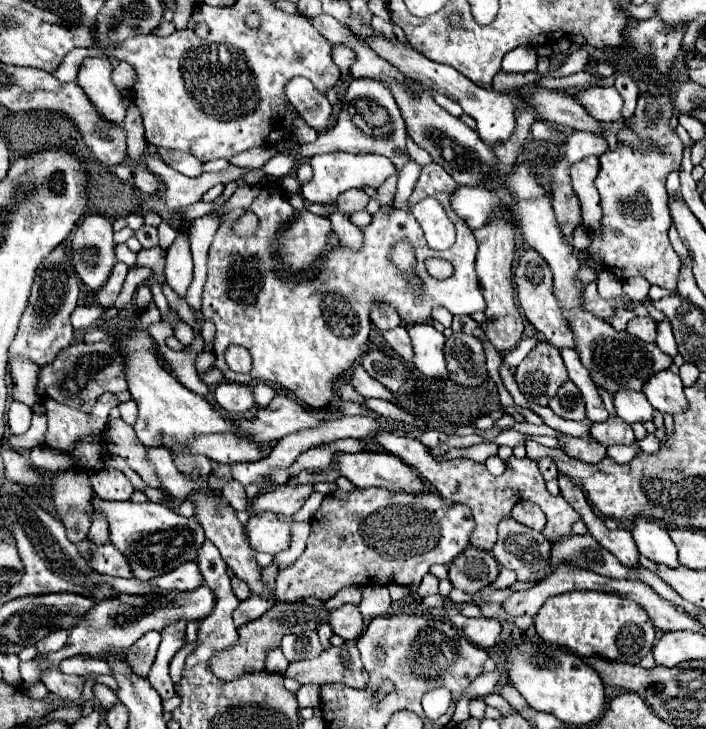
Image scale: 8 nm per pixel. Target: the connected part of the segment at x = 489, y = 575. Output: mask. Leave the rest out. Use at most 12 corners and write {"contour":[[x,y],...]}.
{"contour":[[466,548],[450,564],[454,588],[476,594],[498,576],[498,562]]}

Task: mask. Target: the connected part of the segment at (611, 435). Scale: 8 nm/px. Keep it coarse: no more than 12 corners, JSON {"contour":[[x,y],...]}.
{"contour":[[618,416],[594,424],[590,436],[604,446],[636,442]]}

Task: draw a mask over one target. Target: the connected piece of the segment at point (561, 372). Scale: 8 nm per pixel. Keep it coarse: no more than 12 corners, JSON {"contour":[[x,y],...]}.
{"contour":[[538,342],[514,372],[524,398],[548,406],[568,380],[560,350]]}

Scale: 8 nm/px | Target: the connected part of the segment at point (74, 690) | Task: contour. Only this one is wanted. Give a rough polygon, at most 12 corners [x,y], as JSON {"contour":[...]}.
{"contour":[[58,668],[42,674],[46,688],[64,702],[78,702],[82,676],[62,674]]}

